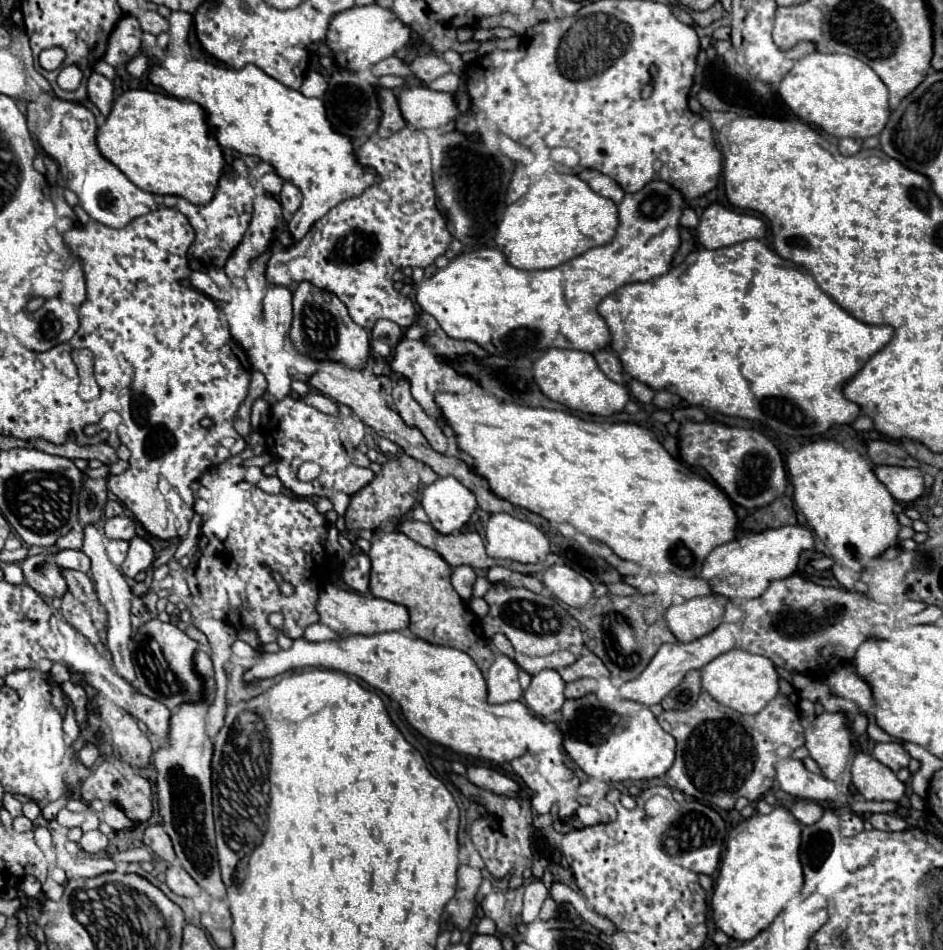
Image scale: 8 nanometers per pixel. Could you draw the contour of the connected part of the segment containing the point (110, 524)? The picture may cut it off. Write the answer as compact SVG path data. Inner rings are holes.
M112 517L112 519L106 519L104 533L106 533L108 539L130 541L136 535L136 525L128 517Z

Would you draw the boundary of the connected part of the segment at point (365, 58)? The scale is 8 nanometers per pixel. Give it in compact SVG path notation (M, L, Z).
M372 3L362 7L350 7L346 11L332 15L324 43L330 47L338 67L348 71L360 71L370 69L386 57L392 57L398 49L402 49L408 43L408 39L410 27L402 25L390 9Z

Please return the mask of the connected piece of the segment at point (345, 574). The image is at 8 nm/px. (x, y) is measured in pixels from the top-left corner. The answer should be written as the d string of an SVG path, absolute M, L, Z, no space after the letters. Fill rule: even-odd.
M358 551L358 553L352 553L346 557L344 569L342 569L342 579L352 591L366 593L368 575L370 575L370 557L366 553Z

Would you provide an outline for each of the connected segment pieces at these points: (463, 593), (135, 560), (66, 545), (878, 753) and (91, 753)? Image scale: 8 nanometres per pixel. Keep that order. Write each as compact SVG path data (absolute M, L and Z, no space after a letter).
M458 565L452 569L452 587L456 589L456 593L462 597L462 599L470 599L470 593L472 593L472 583L476 579L476 573L472 567L468 565Z
M134 537L130 541L130 551L128 551L128 555L126 555L126 559L124 559L120 569L122 569L122 573L126 577L134 579L140 571L146 571L152 565L152 561L154 561L152 547L144 539Z
M76 529L68 531L64 537L60 537L56 541L56 547L60 551L64 551L64 549L80 549L82 547L82 531L76 531Z
M878 743L874 747L874 753L872 753L882 765L886 765L888 769L892 769L894 773L900 771L902 767L908 767L908 761L910 761L910 755L904 751L902 745L898 743Z
M86 741L86 745L78 751L78 757L80 757L80 761L82 761L82 765L86 769L92 769L94 763L96 763L96 759L100 757L100 751L98 751L98 747L92 741Z

